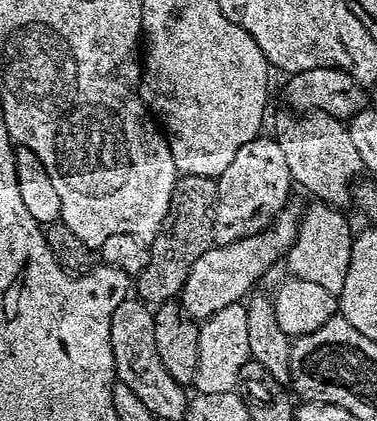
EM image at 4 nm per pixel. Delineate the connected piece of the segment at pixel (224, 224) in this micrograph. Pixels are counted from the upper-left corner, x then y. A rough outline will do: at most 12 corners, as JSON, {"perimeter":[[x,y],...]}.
{"perimeter":[[275,137],[234,152],[216,179],[213,243],[268,229],[289,205]]}

